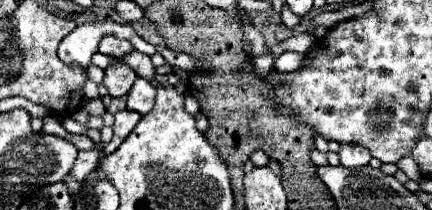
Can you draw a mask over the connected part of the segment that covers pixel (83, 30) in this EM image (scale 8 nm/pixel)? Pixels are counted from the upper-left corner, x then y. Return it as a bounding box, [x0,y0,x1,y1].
[58,21,157,69]

